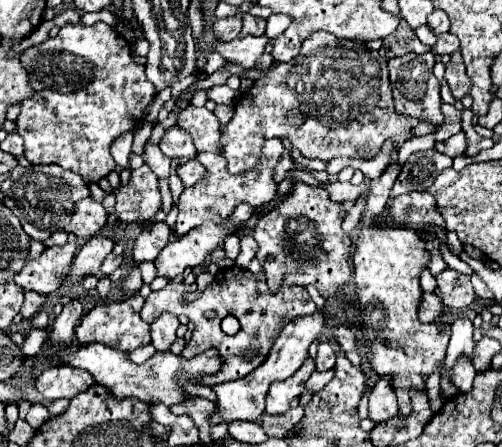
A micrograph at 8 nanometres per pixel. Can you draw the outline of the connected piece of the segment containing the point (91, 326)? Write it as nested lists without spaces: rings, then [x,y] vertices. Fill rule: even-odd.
[[[140,294],[130,296],[122,302],[112,302],[112,304],[96,304],[76,326],[76,342],[80,346],[86,344],[106,344],[114,346],[118,350],[134,350],[150,344],[150,324],[140,318],[144,298]]]

